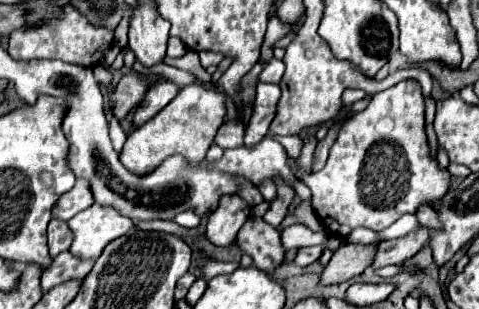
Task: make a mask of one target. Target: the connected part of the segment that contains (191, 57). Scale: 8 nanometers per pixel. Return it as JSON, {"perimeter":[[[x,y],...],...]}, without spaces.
{"perimeter":[[[189,50],[185,56],[178,59],[173,59],[166,55],[163,63],[174,66],[178,69],[186,70],[195,75],[201,82],[211,82],[219,86],[217,82],[212,80],[212,75],[207,73],[205,68],[200,64],[198,52]]]}

